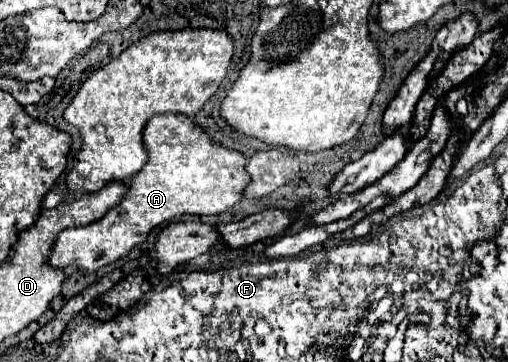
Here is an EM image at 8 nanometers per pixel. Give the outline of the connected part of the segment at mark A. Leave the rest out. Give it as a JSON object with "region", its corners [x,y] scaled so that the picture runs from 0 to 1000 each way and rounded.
{"region":[[[329,312],[329,318],[305,318],[289,334],[281,356],[281,401],[289,417],[289,450],[274,478],[258,489],[258,506],[250,517],[250,533],[242,539],[238,561],[222,572],[203,605],[171,622],[171,627],[148,627],[148,633],[124,633],[100,688],[96,732],[112,743],[128,743],[136,732],[152,732],[156,749],[191,749],[234,710],[250,704],[266,677],[278,677],[293,644],[317,622],[337,610],[341,599],[356,594],[427,594],[447,583],[455,566],[463,566],[474,550],[478,522],[490,506],[490,483],[482,478],[482,434],[459,412],[447,412],[439,401],[427,401],[411,384],[407,367],[392,356],[368,318],[352,312]]]}

